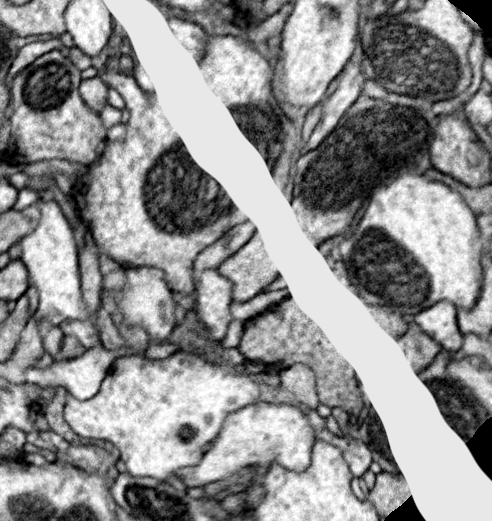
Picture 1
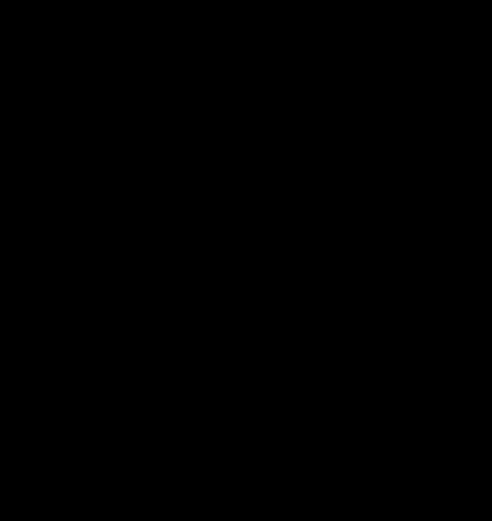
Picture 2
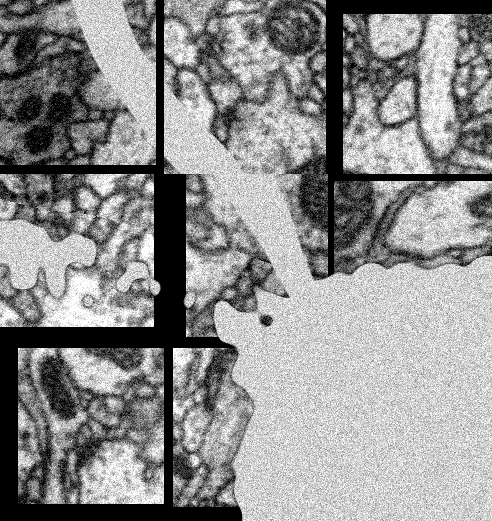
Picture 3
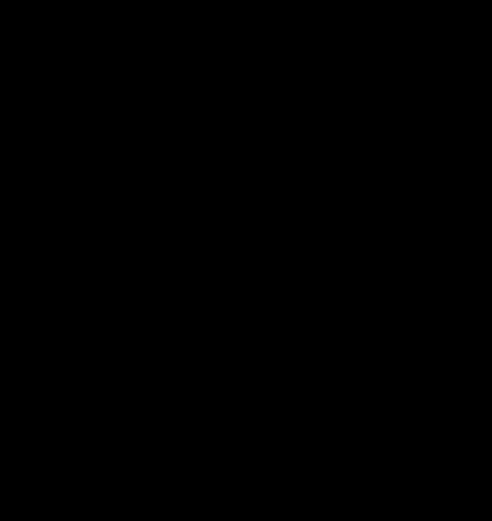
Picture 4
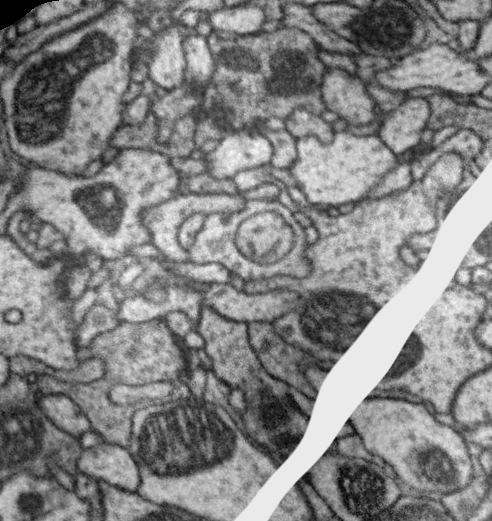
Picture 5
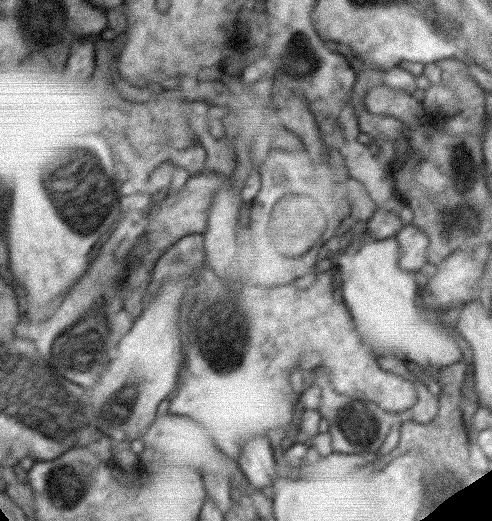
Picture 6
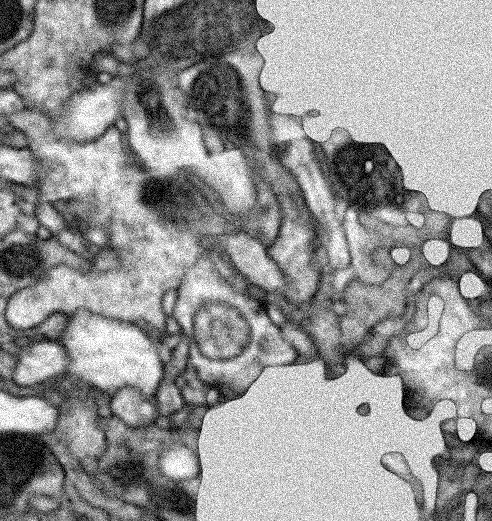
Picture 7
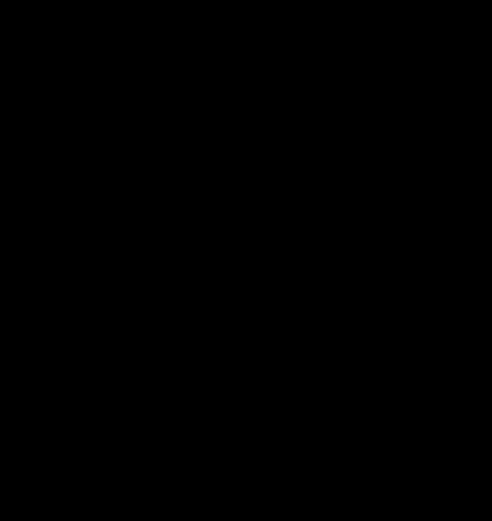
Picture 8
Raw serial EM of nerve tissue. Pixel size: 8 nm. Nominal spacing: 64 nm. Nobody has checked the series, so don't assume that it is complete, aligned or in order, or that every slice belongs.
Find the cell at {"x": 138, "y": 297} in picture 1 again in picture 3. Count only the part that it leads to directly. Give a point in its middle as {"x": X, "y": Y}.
{"x": 202, "y": 273}

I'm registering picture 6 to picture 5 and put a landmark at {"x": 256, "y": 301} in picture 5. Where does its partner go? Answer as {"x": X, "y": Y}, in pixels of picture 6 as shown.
{"x": 226, "y": 236}

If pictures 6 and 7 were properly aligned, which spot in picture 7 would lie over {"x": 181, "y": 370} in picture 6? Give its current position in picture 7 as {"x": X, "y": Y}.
{"x": 139, "y": 159}

